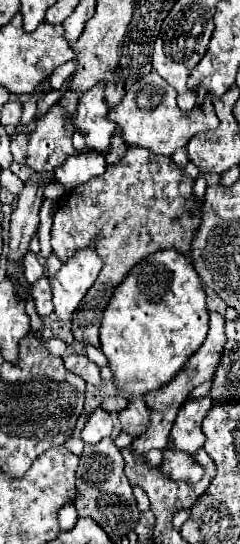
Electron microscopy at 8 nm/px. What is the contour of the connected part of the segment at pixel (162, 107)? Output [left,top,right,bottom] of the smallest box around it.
[107,72,219,156]

